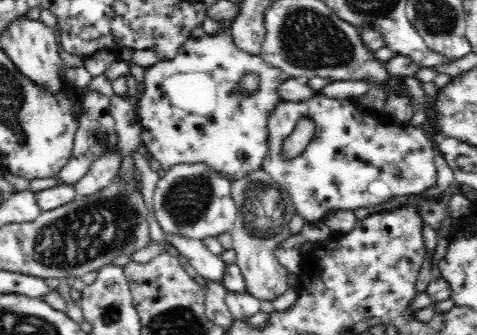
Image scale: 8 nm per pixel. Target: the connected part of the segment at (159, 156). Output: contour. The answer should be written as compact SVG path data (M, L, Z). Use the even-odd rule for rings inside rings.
M222 23L223 27L220 29L220 32L216 34L204 34L202 38L188 38L184 44L178 48L175 57L172 60L157 60L156 64L152 66L145 67L144 69L144 80L142 82L143 94L138 97L138 102L135 104L135 109L137 112L137 118L141 121L142 134L141 139L148 148L149 154L160 162L161 168L165 171L168 170L174 164L194 164L194 162L201 162L206 166L209 166L212 170L215 170L218 174L228 177L230 180L240 180L244 176L248 176L250 172L254 172L261 168L264 158L268 154L268 118L276 104L281 101L280 93L278 93L278 88L284 80L289 79L282 69L273 68L268 63L265 63L262 60L260 55L252 55L248 52L242 52L236 44L234 43L231 32L228 29L228 23ZM254 74L260 79L260 88L257 88L256 92L252 92L248 96L248 99L244 99L242 92L239 90L239 82L243 76Z

